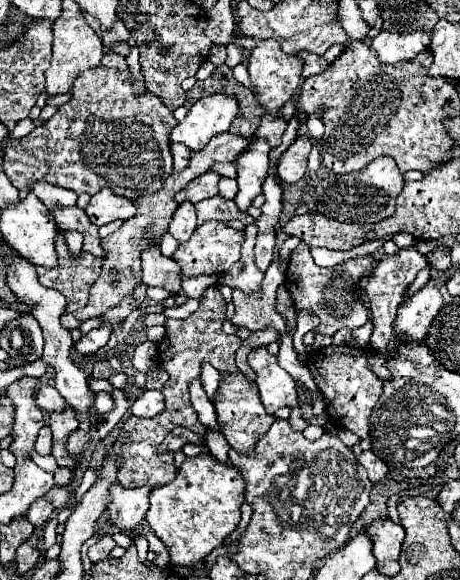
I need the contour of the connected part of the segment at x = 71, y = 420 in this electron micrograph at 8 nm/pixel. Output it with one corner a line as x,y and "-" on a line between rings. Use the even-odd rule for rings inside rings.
64,407
64,411
60,411
60,413
56,413
56,411
50,413
48,425
54,435
52,455
56,457
56,463
60,467
68,467
68,451
64,451
64,447
66,447
68,435
76,429
76,415
74,415
72,407

